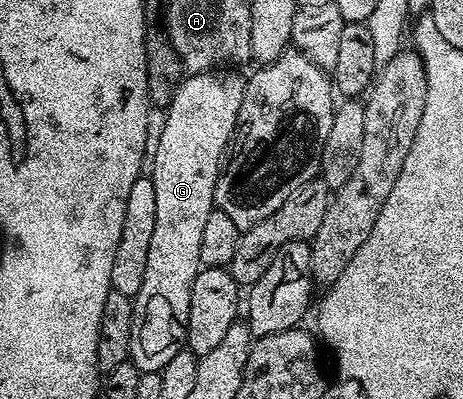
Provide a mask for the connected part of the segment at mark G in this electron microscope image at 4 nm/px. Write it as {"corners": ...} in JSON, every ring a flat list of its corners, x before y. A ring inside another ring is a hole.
{"corners":[[216,69,214,71,203,71,199,75,188,74,183,82,179,84,177,93,173,97,171,104,165,108,163,116,163,128,161,129,161,139,158,142,155,160,149,172,149,178,153,181,153,189,157,189,157,222,153,229,153,242,149,244,149,265,145,265,145,281,141,289,133,297,135,312,133,313,133,329,131,330,131,354,130,362,135,364,140,373,145,371,163,370,165,365,169,365,169,360,177,357,177,353,184,350,187,342,187,326,189,325,189,297,193,289,193,281,201,269,199,254,201,253,201,232,205,229,205,220,215,207,215,182,219,180,221,164,225,159,225,152,228,150,235,128,239,126,239,110,241,101,245,93,244,76,239,76,235,69]]}

